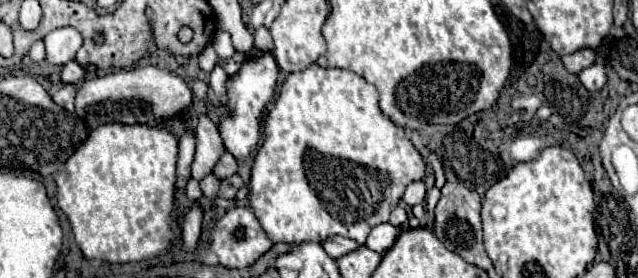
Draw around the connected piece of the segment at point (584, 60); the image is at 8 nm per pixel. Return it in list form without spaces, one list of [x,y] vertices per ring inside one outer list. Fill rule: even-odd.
[[[581,49],[581,51],[575,51],[575,53],[571,53],[571,55],[563,55],[563,57],[561,57],[565,69],[571,71],[571,73],[583,71],[585,67],[593,65],[595,59],[597,59],[597,57],[595,57],[595,51],[593,51],[593,49]]]

